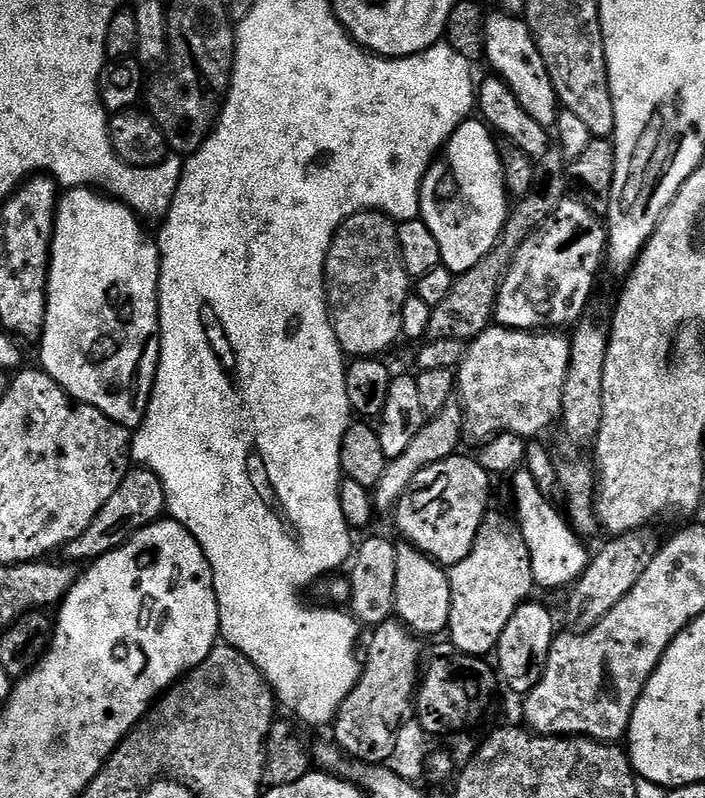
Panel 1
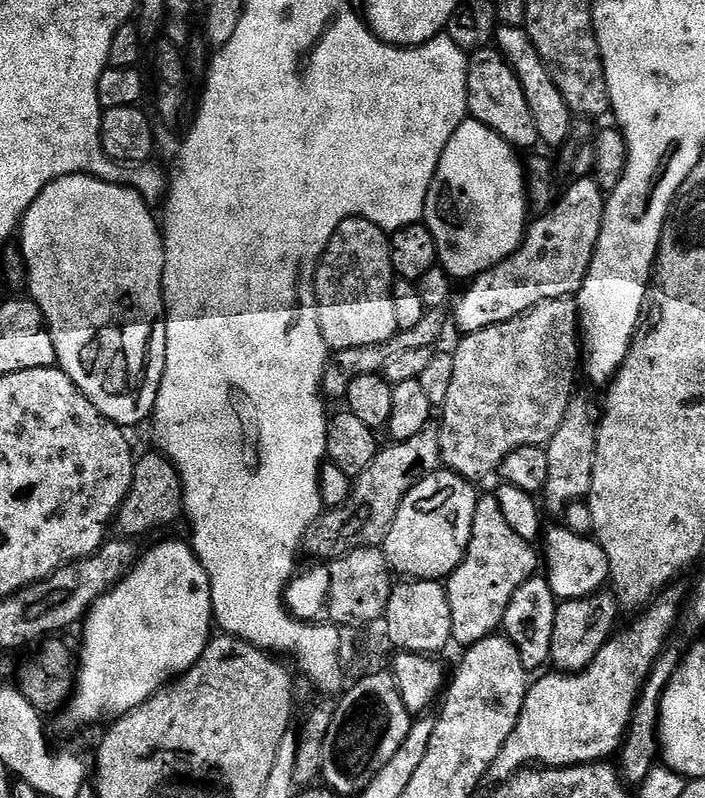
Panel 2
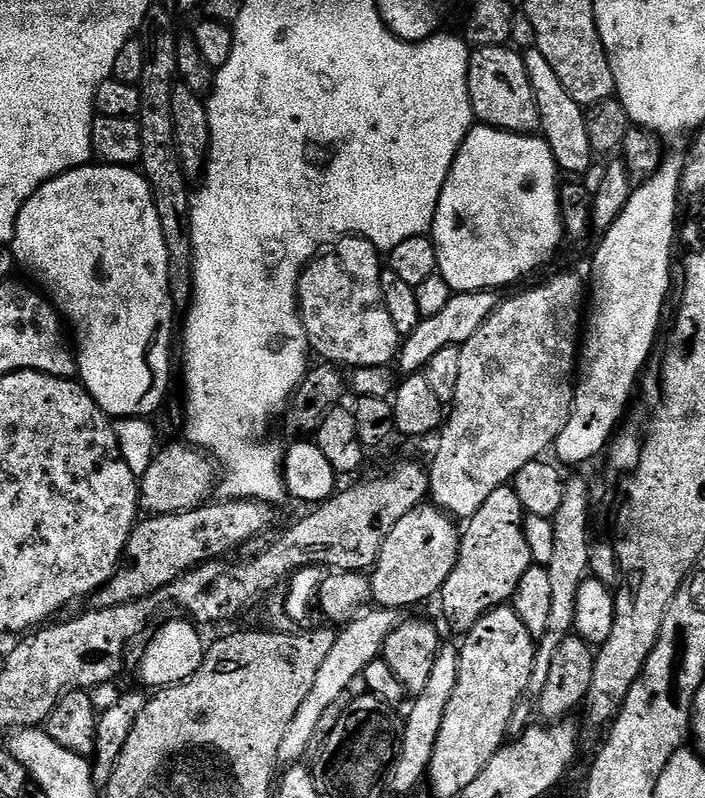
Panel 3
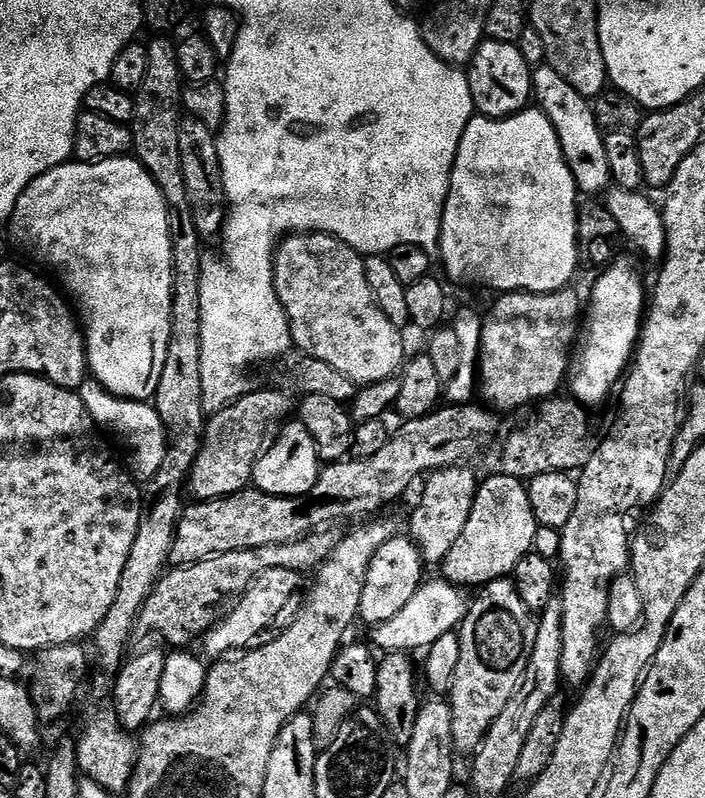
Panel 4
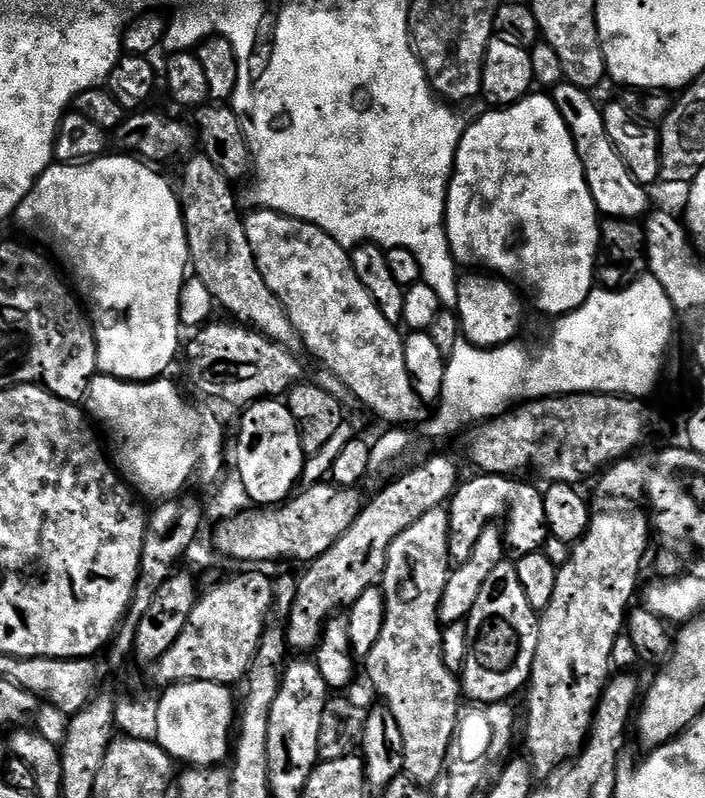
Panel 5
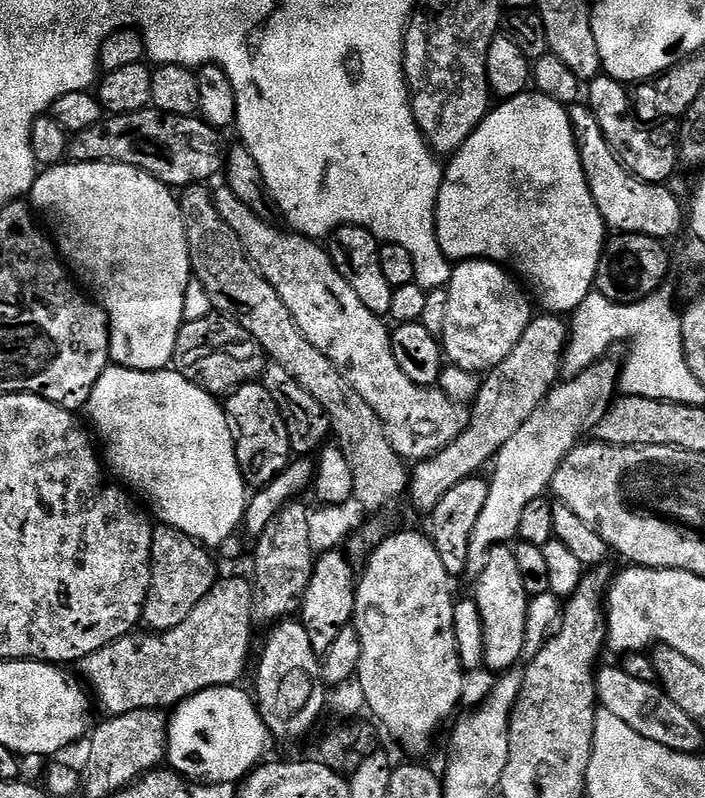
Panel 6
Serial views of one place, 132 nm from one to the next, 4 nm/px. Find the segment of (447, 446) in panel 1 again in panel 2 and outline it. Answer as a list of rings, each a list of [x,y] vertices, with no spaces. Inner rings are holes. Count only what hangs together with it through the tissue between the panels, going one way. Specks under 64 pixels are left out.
[[[429,426],[418,434],[414,434],[414,438],[398,440],[389,443],[389,445],[389,448],[381,447],[377,451],[374,462],[370,462],[370,466],[366,466],[366,470],[362,470],[362,474],[355,477],[352,493],[347,502],[341,508],[325,511],[320,519],[313,524],[312,529],[304,535],[303,551],[309,552],[316,562],[340,560],[351,554],[352,551],[363,548],[380,548],[386,534],[390,534],[390,526],[394,526],[394,518],[398,518],[398,506],[402,506],[406,494],[410,494],[410,490],[414,490],[418,481],[441,467],[440,433],[435,427]]]

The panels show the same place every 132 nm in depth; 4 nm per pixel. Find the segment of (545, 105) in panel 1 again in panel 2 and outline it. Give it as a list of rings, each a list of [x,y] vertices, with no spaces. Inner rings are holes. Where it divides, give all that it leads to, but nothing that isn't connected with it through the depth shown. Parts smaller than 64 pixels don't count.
[[[497,27],[495,47],[506,58],[506,62],[514,70],[518,82],[522,82],[522,90],[526,94],[526,102],[530,102],[530,114],[534,114],[534,122],[538,126],[540,144],[556,148],[568,140],[572,132],[574,117],[572,111],[566,106],[566,98],[558,94],[558,86],[550,78],[542,58],[538,58],[538,50],[534,50],[534,42],[530,42],[528,32],[522,28]]]

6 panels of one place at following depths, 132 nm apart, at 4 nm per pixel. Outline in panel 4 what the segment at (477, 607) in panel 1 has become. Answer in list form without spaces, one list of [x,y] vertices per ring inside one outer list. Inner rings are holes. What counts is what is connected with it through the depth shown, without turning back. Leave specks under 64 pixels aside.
[[[499,474],[487,478],[489,480],[485,484],[483,481],[477,487],[470,518],[466,518],[462,535],[454,546],[450,546],[450,554],[446,554],[442,565],[443,579],[461,590],[476,590],[495,580],[511,577],[518,562],[533,551],[532,543],[538,525],[525,481]]]

